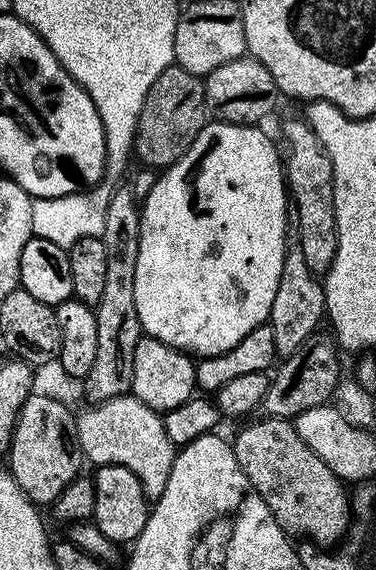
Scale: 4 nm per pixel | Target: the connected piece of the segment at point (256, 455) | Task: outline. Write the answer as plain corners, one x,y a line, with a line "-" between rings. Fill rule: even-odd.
274,417
274,419
261,419
258,423
246,422
243,428
233,439
233,452
236,460
239,461
249,484
255,488
257,495
271,509
278,525
290,536
305,535
308,542
322,548
329,549
334,545
340,544
347,534
347,524
351,519
351,495
347,490
346,484
338,479
335,473
299,437
296,426
290,420

